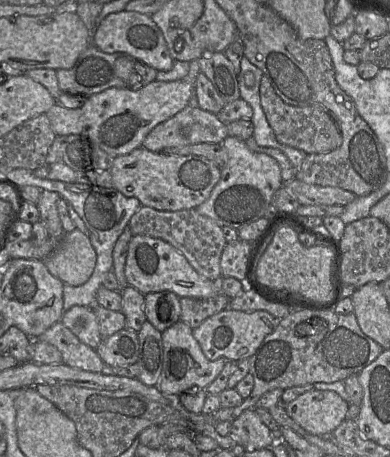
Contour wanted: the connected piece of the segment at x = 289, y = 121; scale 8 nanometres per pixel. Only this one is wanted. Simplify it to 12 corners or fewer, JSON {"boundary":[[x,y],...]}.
{"boundary":[[264,74],[260,103],[279,143],[307,154],[342,143],[320,104],[286,104]]}

